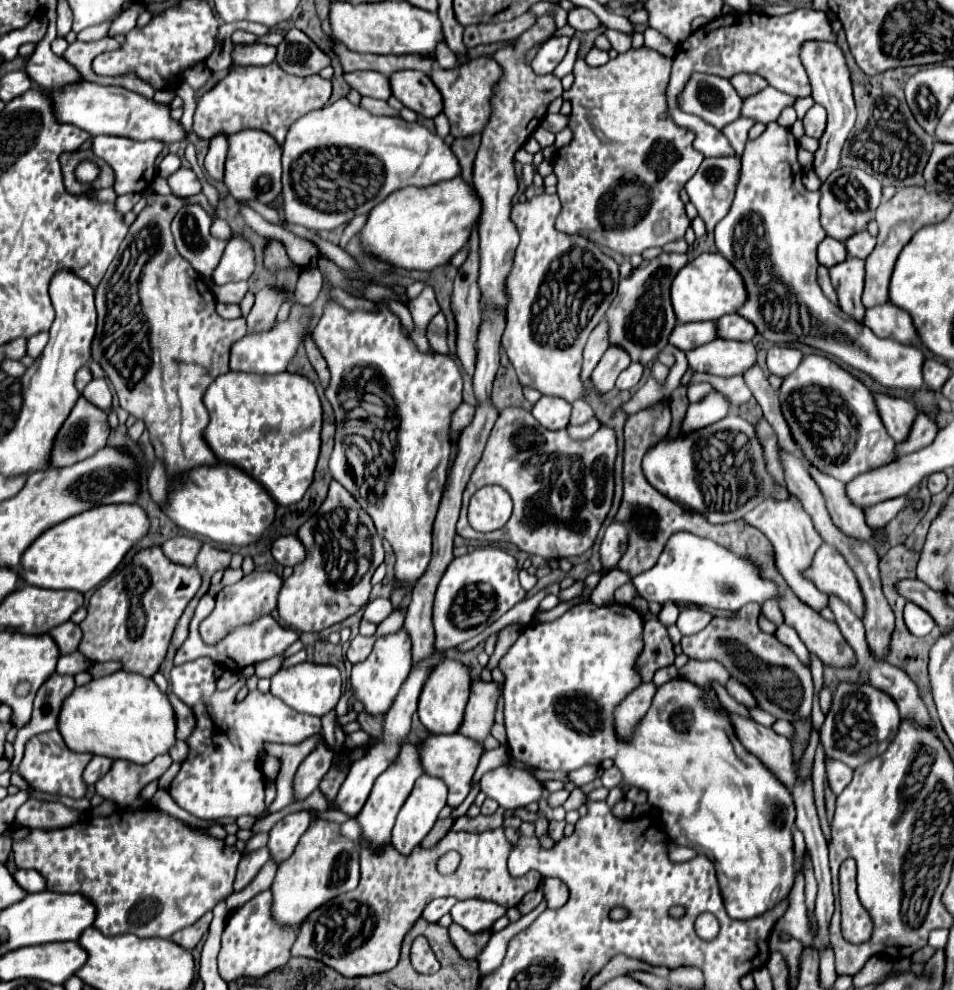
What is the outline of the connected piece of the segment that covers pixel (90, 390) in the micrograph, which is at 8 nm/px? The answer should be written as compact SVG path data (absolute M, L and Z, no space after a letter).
M94 378L82 392L84 398L88 398L94 406L98 406L100 410L106 410L112 404L112 392L108 388L106 378Z

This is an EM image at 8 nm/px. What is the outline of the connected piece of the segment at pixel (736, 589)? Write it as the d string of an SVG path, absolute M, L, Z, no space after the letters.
M676 532L674 536L670 536L654 568L634 576L632 584L648 602L664 604L666 600L672 600L730 612L740 610L748 602L762 606L766 600L780 598L780 588L776 586L776 582L764 580L760 576L760 568L750 558L736 556L720 544L688 532Z

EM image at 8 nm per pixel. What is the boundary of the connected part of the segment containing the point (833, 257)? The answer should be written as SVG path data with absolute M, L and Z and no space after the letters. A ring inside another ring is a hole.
M824 238L818 246L818 262L826 268L838 264L838 262L844 262L848 258L846 254L846 246L834 238Z

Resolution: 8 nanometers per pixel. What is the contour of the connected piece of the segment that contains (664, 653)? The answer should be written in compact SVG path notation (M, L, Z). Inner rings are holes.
M650 620L644 624L644 650L638 656L638 670L642 674L644 682L650 682L654 678L654 672L658 668L670 666L674 664L674 650L672 650L672 642L668 638L666 626L662 626L656 620Z

